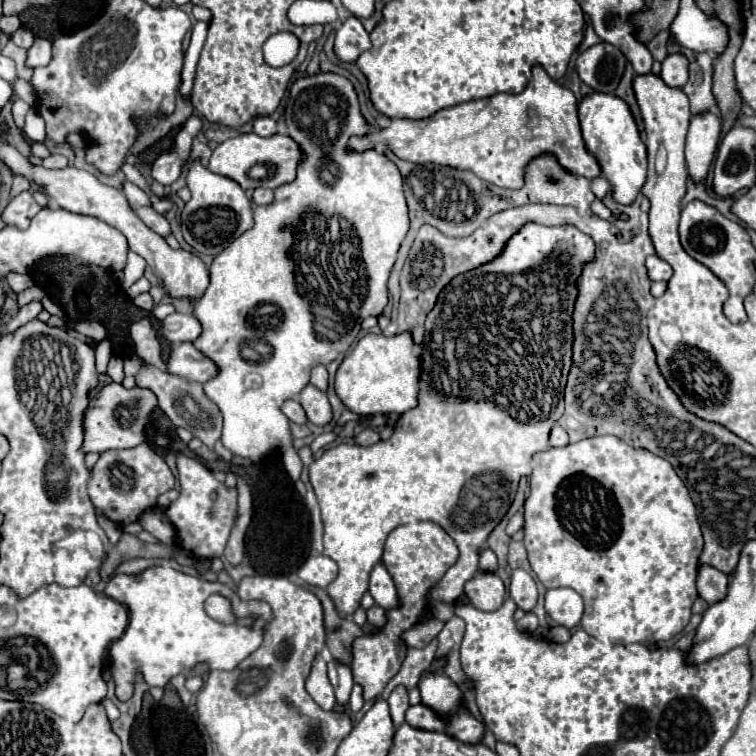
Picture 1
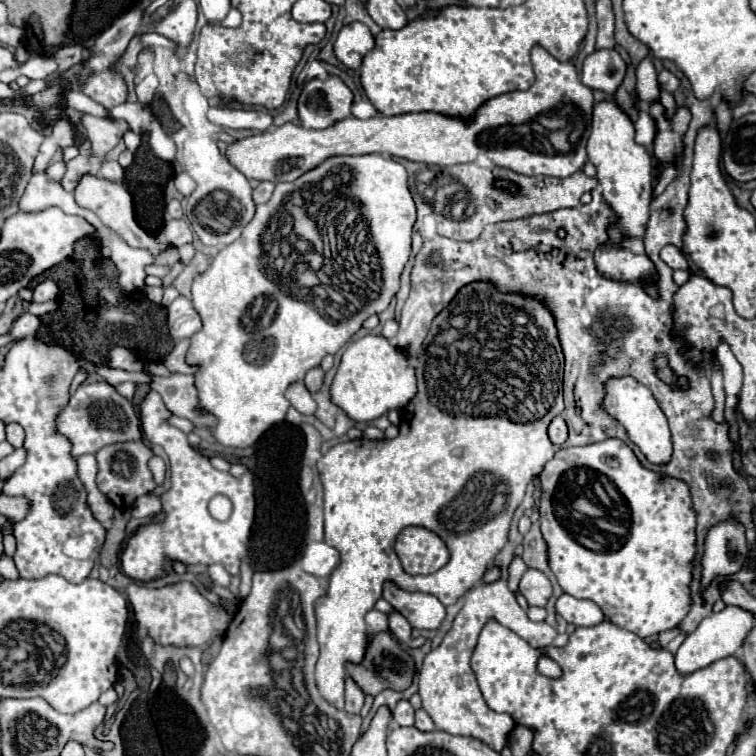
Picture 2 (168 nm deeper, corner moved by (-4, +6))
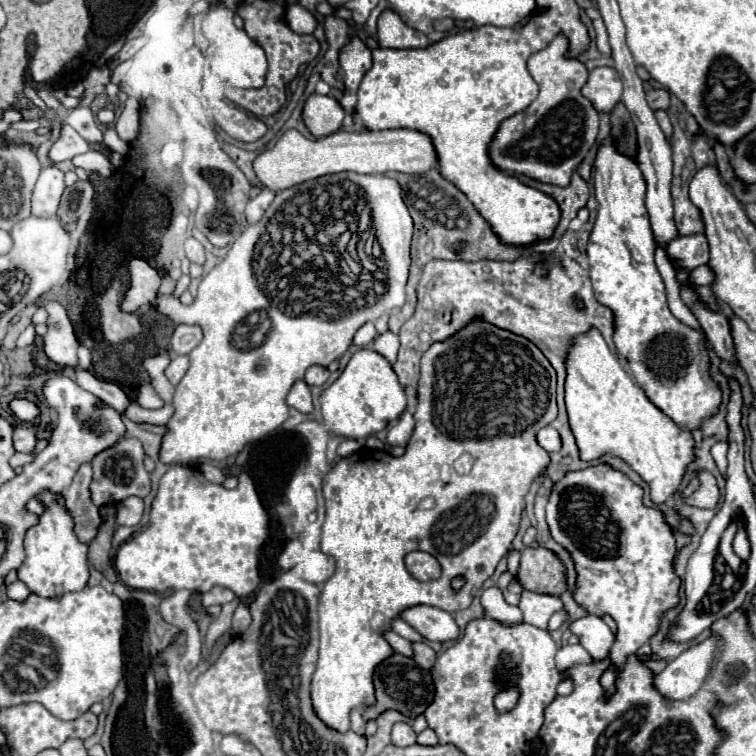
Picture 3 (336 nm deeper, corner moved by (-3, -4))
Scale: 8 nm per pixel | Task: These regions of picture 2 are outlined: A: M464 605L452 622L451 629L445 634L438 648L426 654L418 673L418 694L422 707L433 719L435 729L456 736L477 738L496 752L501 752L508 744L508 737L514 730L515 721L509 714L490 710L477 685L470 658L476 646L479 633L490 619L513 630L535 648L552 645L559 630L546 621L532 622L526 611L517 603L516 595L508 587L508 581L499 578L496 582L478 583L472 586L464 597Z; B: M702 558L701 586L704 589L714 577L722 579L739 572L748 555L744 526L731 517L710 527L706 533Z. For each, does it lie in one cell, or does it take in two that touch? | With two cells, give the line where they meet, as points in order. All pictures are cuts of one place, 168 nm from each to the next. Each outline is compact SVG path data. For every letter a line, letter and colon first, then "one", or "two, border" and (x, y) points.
A: one
B: one

